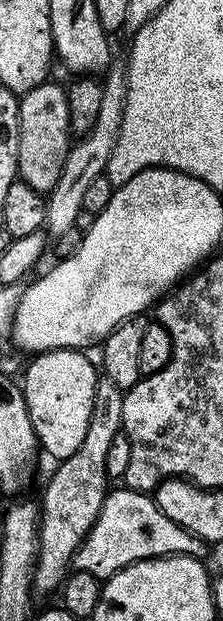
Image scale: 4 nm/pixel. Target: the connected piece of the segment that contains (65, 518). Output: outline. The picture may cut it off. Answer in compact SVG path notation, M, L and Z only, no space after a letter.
M107 378L96 382L93 412L88 432L73 456L62 460L48 481L40 502L38 561L35 565L32 588L39 596L47 595L62 586L74 562L75 553L91 531L100 515L101 505L109 490L105 458L113 439L122 432L124 409L123 392Z

